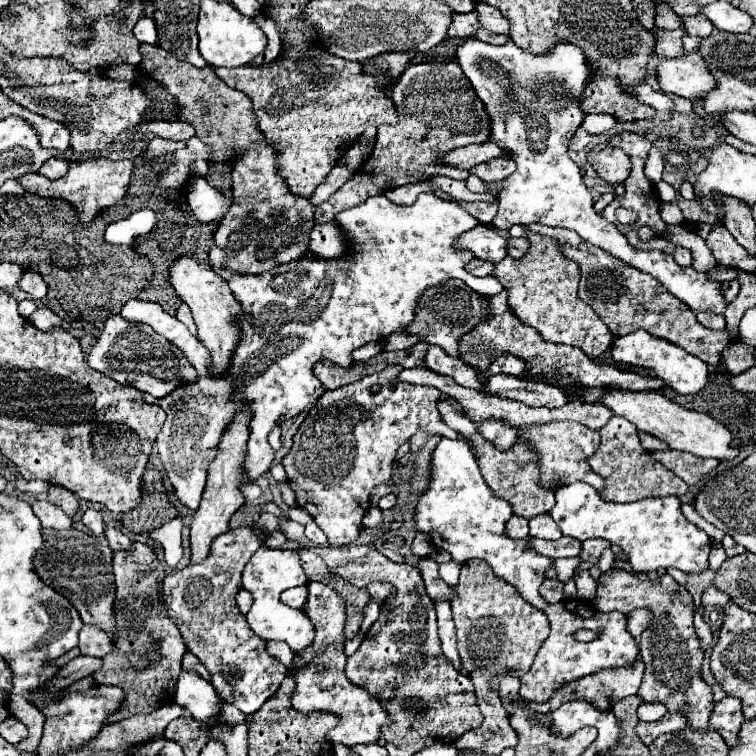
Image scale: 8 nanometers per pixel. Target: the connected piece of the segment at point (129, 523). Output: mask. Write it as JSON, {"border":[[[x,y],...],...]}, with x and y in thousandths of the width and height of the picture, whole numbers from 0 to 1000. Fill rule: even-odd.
{"border":[[[193,620],[188,634],[188,668],[159,684],[161,697],[175,705],[190,705],[214,697],[233,684],[233,673],[222,665],[220,647],[209,620]]]}

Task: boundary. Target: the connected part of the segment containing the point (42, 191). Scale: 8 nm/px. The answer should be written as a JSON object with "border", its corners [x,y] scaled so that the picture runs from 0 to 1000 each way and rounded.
{"border":[[[119,208],[119,210],[98,210],[98,213],[93,213],[90,229],[82,237],[74,237],[74,239],[66,239],[61,234],[50,231],[50,229],[37,229],[37,231],[26,234],[24,239],[37,255],[90,266],[101,276],[101,290],[108,298],[114,298],[130,282],[135,282],[138,276],[153,271],[167,258],[175,224],[177,224],[177,210],[148,213],[148,210],[140,210],[140,208],[130,208],[130,210]]]}

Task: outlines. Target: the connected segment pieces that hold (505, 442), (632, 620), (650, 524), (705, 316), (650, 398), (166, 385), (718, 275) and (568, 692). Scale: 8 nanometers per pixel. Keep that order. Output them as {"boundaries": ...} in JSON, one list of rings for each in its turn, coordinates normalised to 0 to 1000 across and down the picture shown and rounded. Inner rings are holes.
{"boundaries":[[[[638,557],[632,560],[632,573],[653,591],[661,591],[661,597],[672,597],[683,586],[683,570],[664,557]]],[[[841,806],[831,813],[831,824],[828,824],[828,832],[831,837],[844,845],[844,840],[857,829],[860,824],[860,808],[857,806]]],[[[757,639],[738,644],[730,687],[738,697],[743,697],[743,708],[765,716],[796,710],[823,724],[841,758],[860,758],[873,750],[894,750],[905,758],[929,758],[937,753],[937,731],[942,718],[929,700],[915,694],[902,681],[897,657],[865,657],[825,668],[802,665],[791,657],[786,644],[775,639]]],[[[923,414],[921,419],[923,419],[923,425],[926,425],[929,430],[934,430],[934,433],[939,433],[939,435],[958,435],[958,430],[960,430],[960,425],[958,425],[955,417],[944,417],[944,414]]],[[[802,515],[807,517],[807,522],[802,522],[802,528],[796,528],[796,536],[802,536],[812,549],[820,549],[825,554],[831,554],[833,560],[839,560],[844,565],[844,570],[860,573],[865,578],[870,578],[873,583],[881,583],[886,594],[897,594],[897,597],[907,597],[923,604],[944,604],[950,610],[968,610],[976,604],[976,594],[966,591],[968,583],[968,573],[950,560],[947,554],[937,552],[934,546],[923,546],[907,538],[899,538],[897,533],[881,528],[876,520],[870,517],[823,517],[823,515]]],[[[146,417],[143,425],[138,427],[138,435],[124,454],[119,470],[116,470],[116,483],[146,501],[177,512],[188,520],[198,520],[204,525],[217,525],[228,515],[238,512],[241,507],[257,507],[259,504],[259,491],[257,485],[246,478],[246,472],[214,443],[204,440],[196,430],[183,430],[164,425],[159,417]]],[[[944,353],[942,358],[937,358],[937,364],[939,364],[939,369],[950,369],[950,372],[958,374],[958,372],[968,372],[974,358],[971,356],[960,356],[960,353]]],[[[844,869],[836,882],[799,885],[786,893],[770,896],[759,903],[746,906],[730,919],[730,925],[725,927],[728,940],[735,940],[749,927],[765,927],[765,925],[786,930],[791,940],[807,940],[817,925],[844,917],[849,893],[852,893],[852,877]]]]}

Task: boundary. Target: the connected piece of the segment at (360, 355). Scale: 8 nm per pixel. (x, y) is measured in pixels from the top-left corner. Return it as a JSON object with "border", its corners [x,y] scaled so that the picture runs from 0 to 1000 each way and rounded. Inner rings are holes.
{"border":[[[489,452],[466,467],[466,474],[470,479],[487,478],[491,472],[505,464],[507,459],[503,452]]]}

